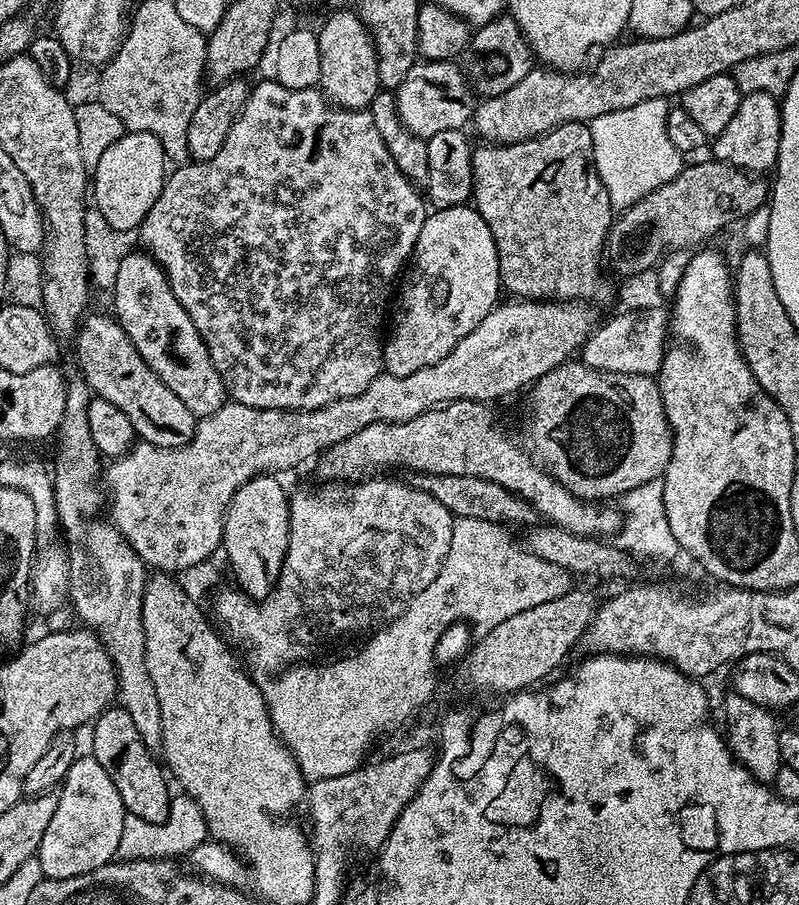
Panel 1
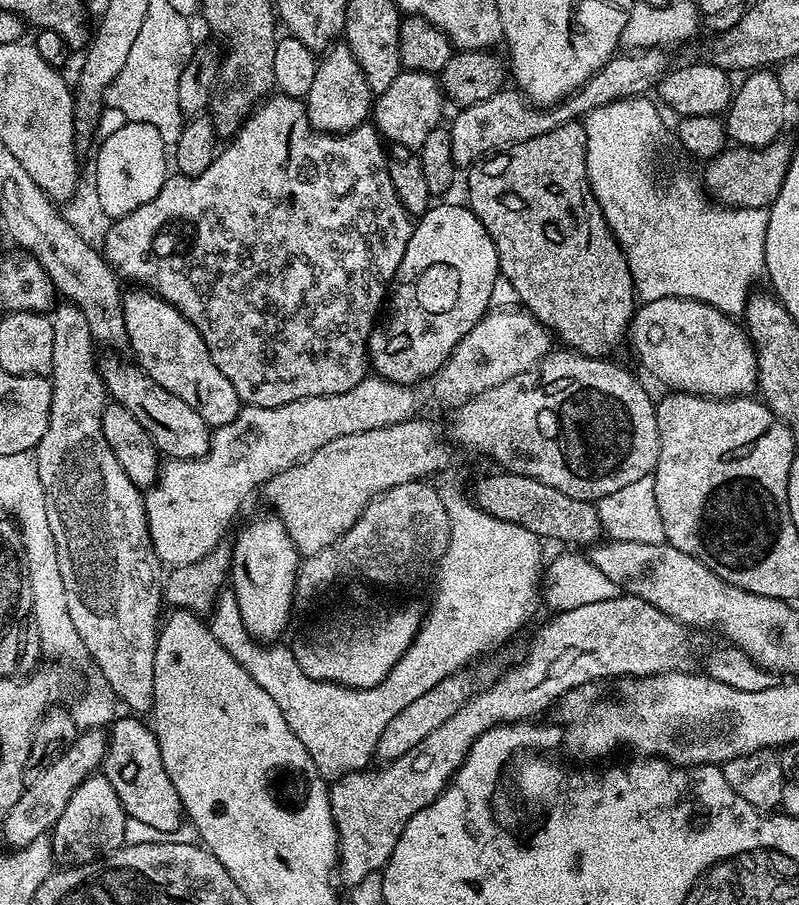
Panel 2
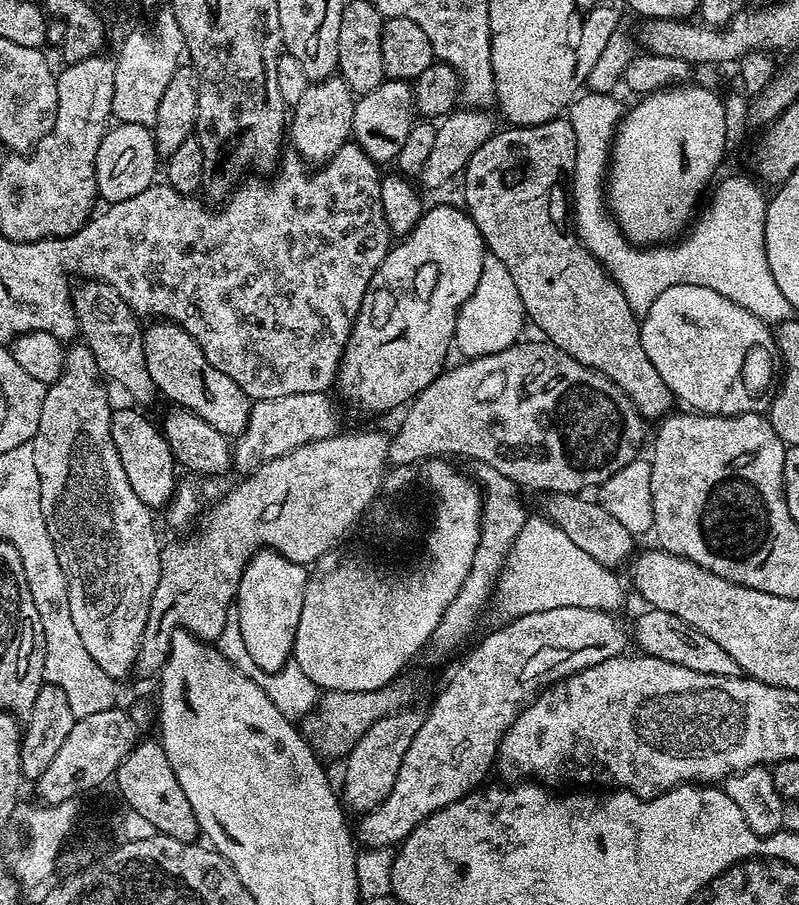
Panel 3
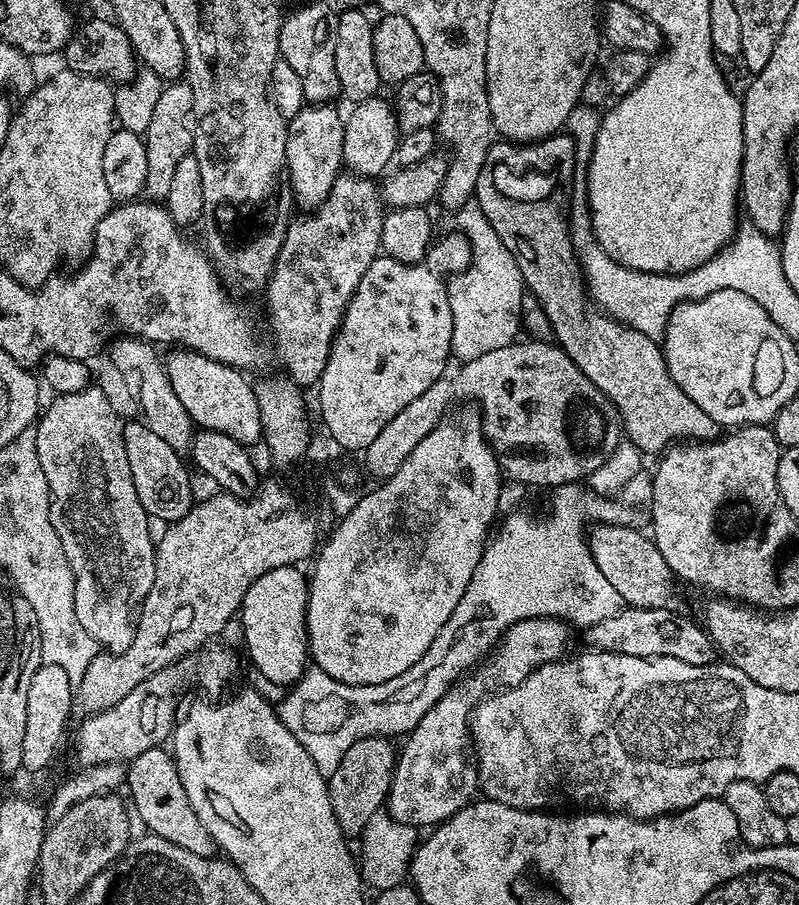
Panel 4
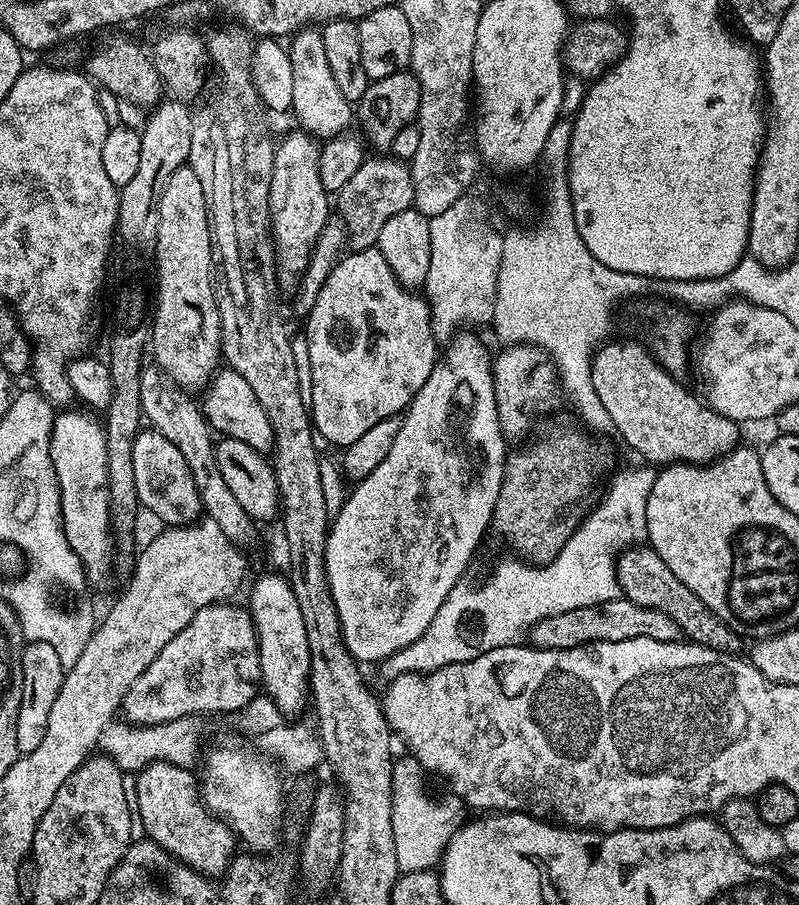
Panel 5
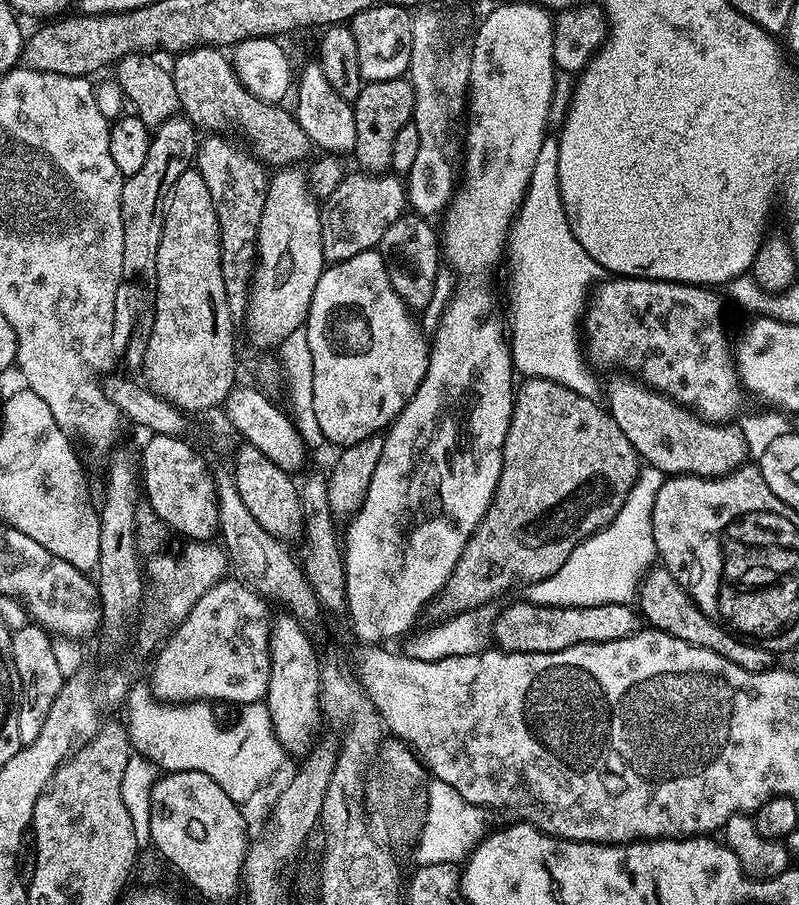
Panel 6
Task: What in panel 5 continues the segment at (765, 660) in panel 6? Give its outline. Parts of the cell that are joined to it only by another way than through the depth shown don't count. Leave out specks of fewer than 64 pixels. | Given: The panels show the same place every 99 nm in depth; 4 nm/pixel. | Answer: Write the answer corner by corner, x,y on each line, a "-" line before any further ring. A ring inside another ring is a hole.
629,546
623,549
616,556
616,577
623,599
638,606
646,606
650,610
662,610
662,614
670,614
670,618
678,622
681,633
691,643
729,654
741,651
739,648
742,637
730,630
726,622
722,622
714,614
714,610
710,610
710,606
706,606
706,602
702,602
702,598
694,594
694,590
687,588
683,582
678,582
678,577
670,571
670,566
666,566
666,562
658,558
651,546

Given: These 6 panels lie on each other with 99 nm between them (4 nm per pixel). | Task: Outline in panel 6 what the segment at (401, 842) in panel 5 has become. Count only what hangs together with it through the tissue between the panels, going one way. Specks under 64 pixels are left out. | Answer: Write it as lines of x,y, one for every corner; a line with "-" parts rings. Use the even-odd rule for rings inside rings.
433,779
428,785
428,814
420,839
414,845
415,863
459,865
467,861
490,831
488,816
489,809
480,808
474,802
466,802
466,798
462,798
454,786
446,786
446,782

